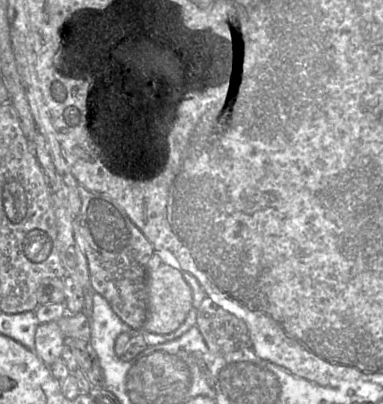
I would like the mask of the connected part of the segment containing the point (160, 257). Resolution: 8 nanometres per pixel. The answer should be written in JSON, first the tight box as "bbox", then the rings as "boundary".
{"bbox":[143,252,192,334],"boundary":[[[156,252],[147,263],[148,310],[143,329],[156,334],[169,334],[175,331],[185,320],[192,306],[192,290],[183,277],[183,271],[171,263],[164,252]]]}

